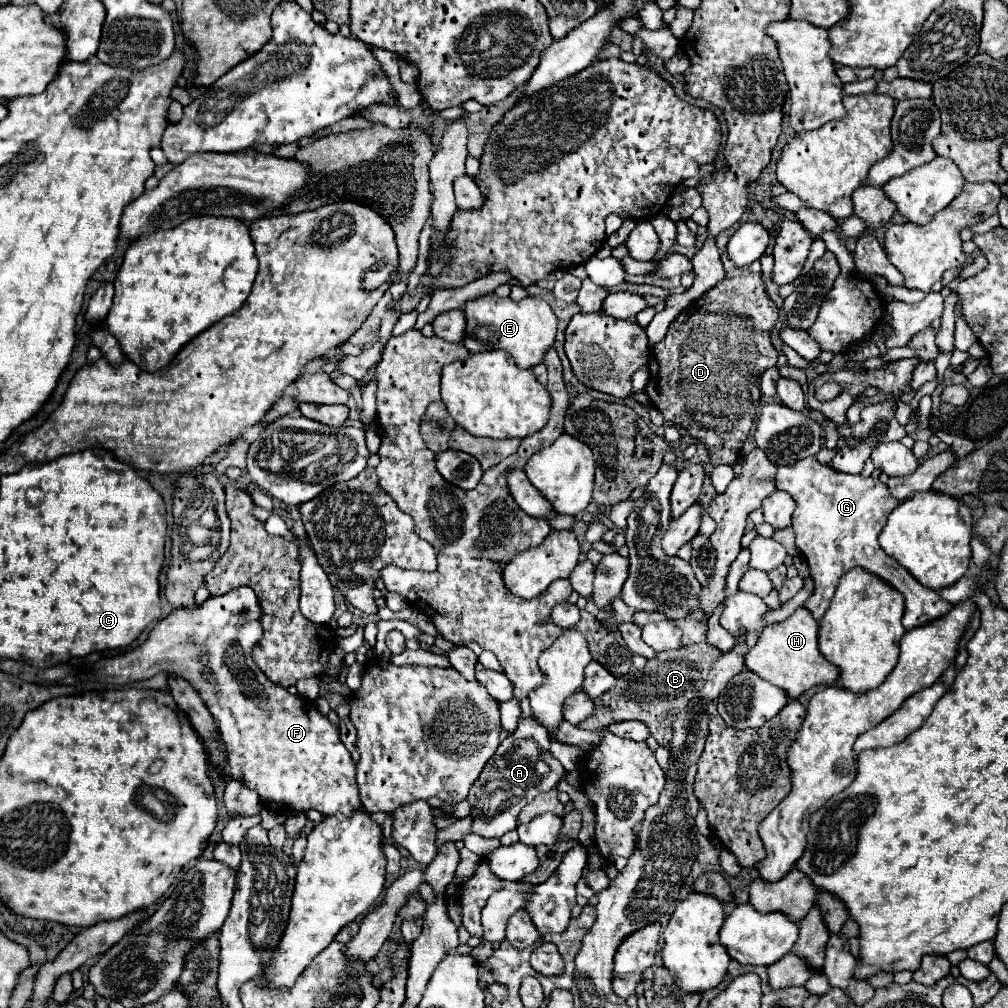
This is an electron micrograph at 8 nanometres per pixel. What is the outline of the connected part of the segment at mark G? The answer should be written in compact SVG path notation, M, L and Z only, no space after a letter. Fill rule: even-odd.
M808 457L796 461L794 465L778 467L774 483L776 489L790 493L792 499L798 503L792 517L792 529L796 535L796 547L806 559L814 581L814 593L808 597L804 607L812 613L816 621L820 621L826 613L840 577L854 567L862 567L878 575L904 597L906 609L902 625L906 631L918 625L928 625L954 607L952 603L944 601L936 591L922 587L904 567L896 565L896 561L884 555L884 551L880 549L878 535L884 529L888 515L898 505L898 501L890 495L888 487L880 479L864 479L862 475L840 473L830 465L820 463L816 457Z

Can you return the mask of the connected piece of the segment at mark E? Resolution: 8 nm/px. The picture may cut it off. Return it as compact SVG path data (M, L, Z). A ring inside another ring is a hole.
M490 293L466 301L464 315L466 329L462 345L470 353L504 349L514 357L520 369L532 369L534 365L542 363L544 353L556 339L556 315L550 309L550 305L538 297L526 297L520 303L516 303L510 297L496 297L494 293Z

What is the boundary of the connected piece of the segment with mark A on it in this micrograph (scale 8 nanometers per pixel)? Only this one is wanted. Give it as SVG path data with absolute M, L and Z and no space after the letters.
M526 717L520 721L518 729L508 735L490 757L482 773L478 775L466 801L470 803L472 833L486 839L500 839L504 833L514 831L518 825L520 809L530 803L538 793L550 791L566 775L562 763L548 753L550 737L536 719Z

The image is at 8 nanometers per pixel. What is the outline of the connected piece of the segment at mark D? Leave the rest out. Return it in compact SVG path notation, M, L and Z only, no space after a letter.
M722 255L722 265L726 271L724 279L698 301L690 303L670 323L666 337L650 349L648 371L654 373L654 379L646 385L646 395L668 423L686 429L690 437L704 443L712 465L734 465L760 407L760 375L778 361L778 351L770 343L770 331L778 323L778 309L766 295L760 261L748 267L736 267L728 255Z

